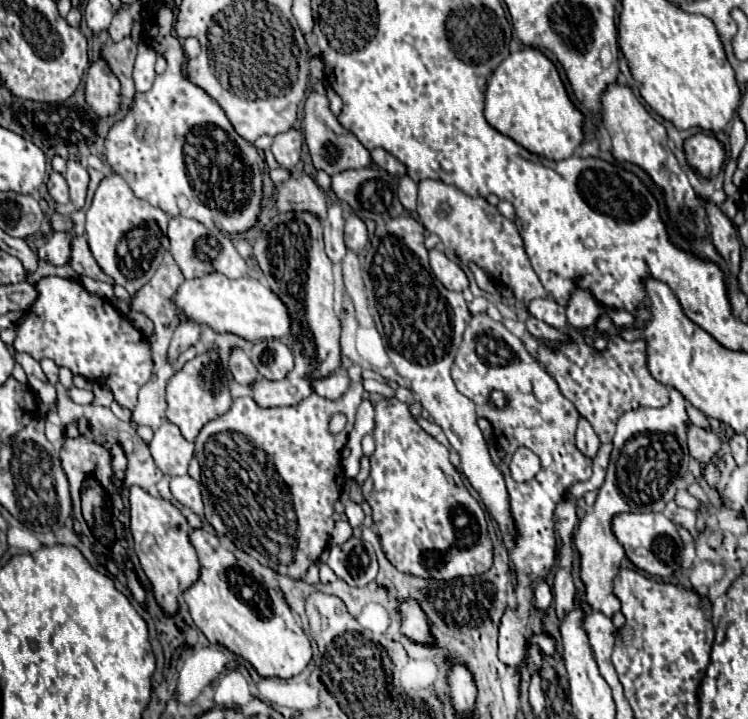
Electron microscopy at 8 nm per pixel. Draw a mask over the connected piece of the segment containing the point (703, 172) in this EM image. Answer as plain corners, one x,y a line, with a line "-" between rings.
697,133
683,143
683,151
687,155
689,165
705,179
715,179
725,161
723,145
705,133

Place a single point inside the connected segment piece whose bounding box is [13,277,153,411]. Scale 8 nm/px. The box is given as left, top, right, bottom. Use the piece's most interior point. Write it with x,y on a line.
85,333

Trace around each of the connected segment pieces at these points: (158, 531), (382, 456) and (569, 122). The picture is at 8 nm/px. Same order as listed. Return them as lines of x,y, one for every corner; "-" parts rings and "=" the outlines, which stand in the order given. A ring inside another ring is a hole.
141,487
129,489
129,503
131,503
131,533
135,537
135,551
141,561
141,567
149,581
153,583
155,599
163,607
167,615
173,615
177,611
177,595
183,593
193,581
199,577
199,561
195,555
193,545
189,543
189,523
183,517
183,513
167,499
153,497
-
151,535
153,543
143,549
145,537
=
395,397
375,403
375,453
363,497
373,509
373,523
387,559
403,573
425,579
481,575
493,565
493,543
481,505
451,465
449,451
427,435
411,417
409,405
=
531,47
511,53
493,71
485,95
485,119
499,133
549,161
571,157
583,141
583,115
569,101
555,65

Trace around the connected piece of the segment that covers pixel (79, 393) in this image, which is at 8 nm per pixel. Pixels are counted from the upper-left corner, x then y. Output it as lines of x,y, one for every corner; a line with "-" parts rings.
71,387
68,390
68,395
75,403
82,405
90,404
95,397
92,391
78,389
76,387

